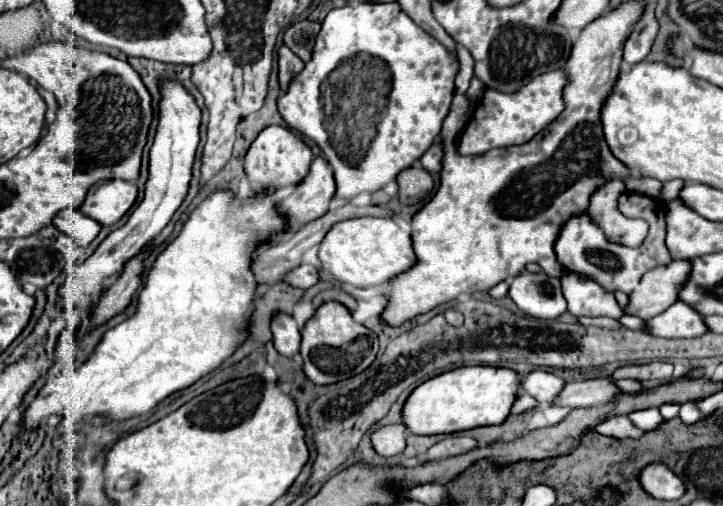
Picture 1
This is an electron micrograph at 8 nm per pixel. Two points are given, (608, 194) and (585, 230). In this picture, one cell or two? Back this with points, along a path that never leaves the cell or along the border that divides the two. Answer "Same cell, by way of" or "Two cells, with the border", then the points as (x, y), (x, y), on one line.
Two cells, with the border (587, 213), (592, 222), (599, 226), (611, 241), (617, 241), (617, 243), (622, 243), (629, 247), (638, 247), (647, 235)

